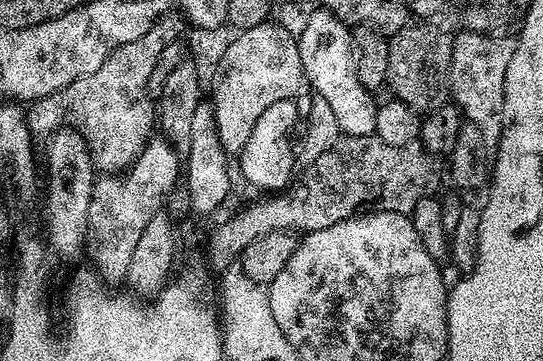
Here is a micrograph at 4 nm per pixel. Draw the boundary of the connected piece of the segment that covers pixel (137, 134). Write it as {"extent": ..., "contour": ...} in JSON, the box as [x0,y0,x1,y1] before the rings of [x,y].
{"extent":[25,16,185,176],"contour":[[[179,16],[158,18],[149,28],[149,32],[145,32],[145,36],[141,36],[141,40],[133,40],[129,44],[118,46],[97,72],[93,72],[89,76],[81,76],[77,80],[73,80],[73,84],[30,103],[26,107],[25,117],[32,135],[50,136],[56,130],[71,125],[87,141],[91,162],[96,171],[107,176],[115,176],[126,170],[128,166],[132,166],[157,130],[157,102],[149,88],[149,76],[153,76],[157,56],[161,56],[161,52],[165,52],[165,48],[169,48],[169,44],[178,42],[184,37],[182,35],[183,26],[185,27],[184,19]]]}

